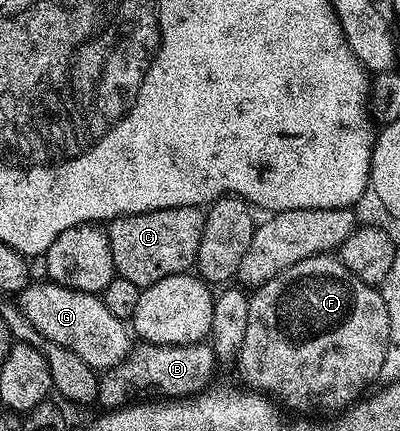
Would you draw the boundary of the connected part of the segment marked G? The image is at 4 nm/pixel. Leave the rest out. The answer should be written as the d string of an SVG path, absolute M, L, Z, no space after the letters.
M47 279L33 280L18 294L18 304L26 319L30 319L30 323L45 339L74 351L95 371L114 367L119 361L125 360L130 352L129 326L110 315L103 300L95 293L74 291Z

